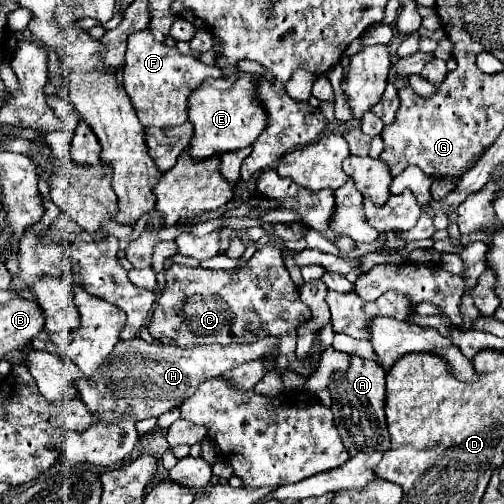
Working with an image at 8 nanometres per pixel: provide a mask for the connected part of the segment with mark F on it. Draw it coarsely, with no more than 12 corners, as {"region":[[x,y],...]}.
{"region":[[148,29],[128,37],[124,89],[144,127],[186,123],[216,65]]}

